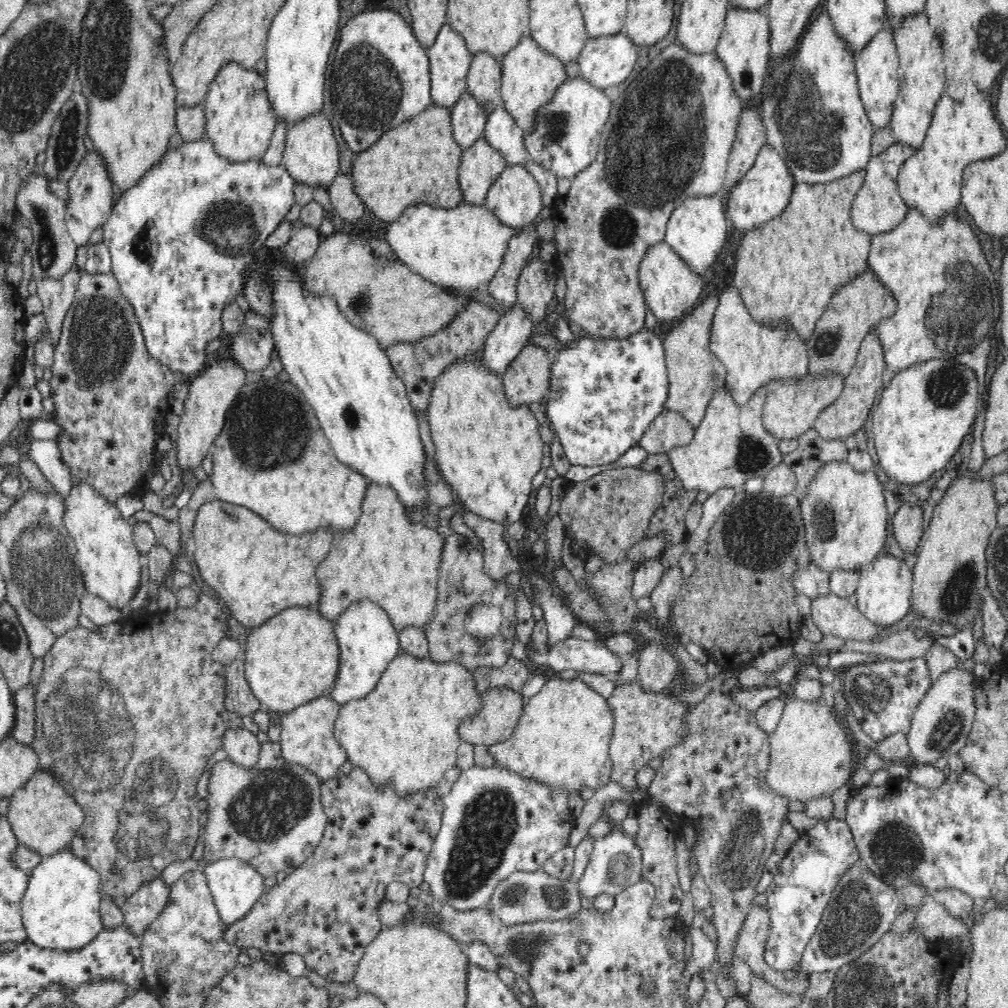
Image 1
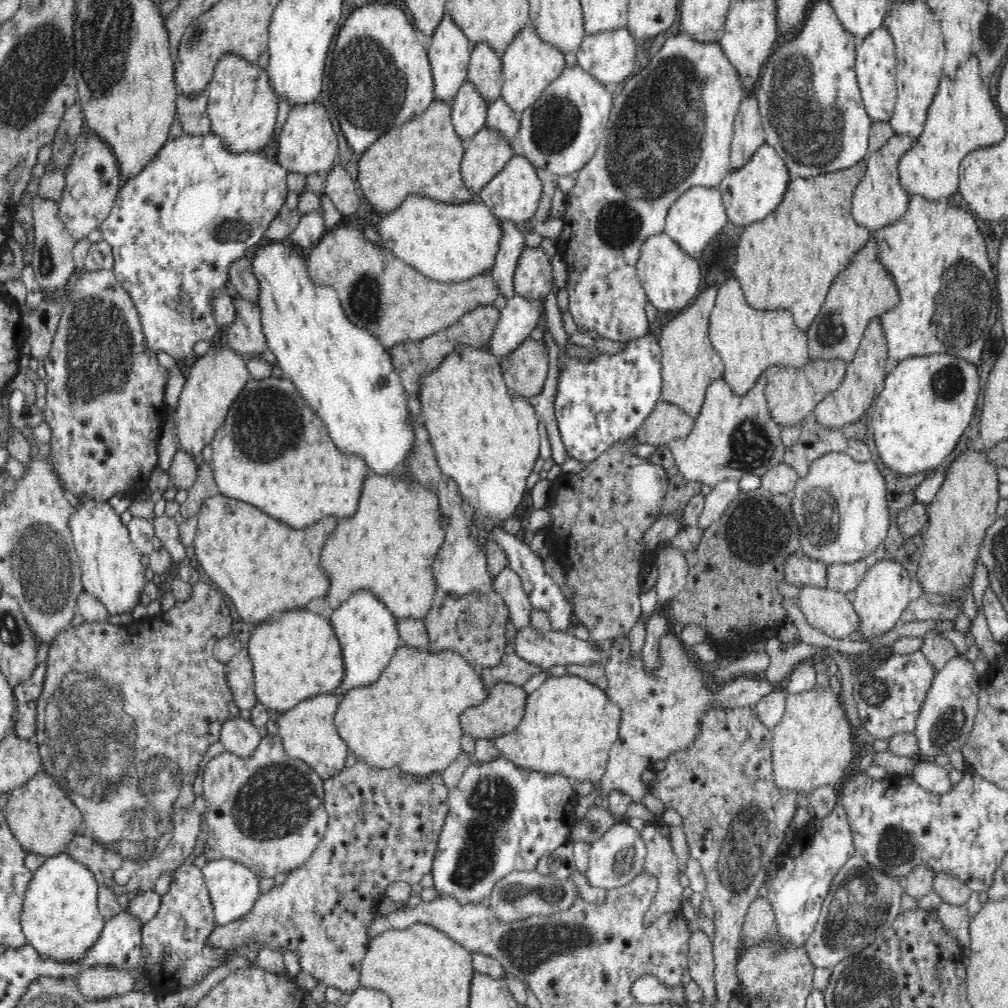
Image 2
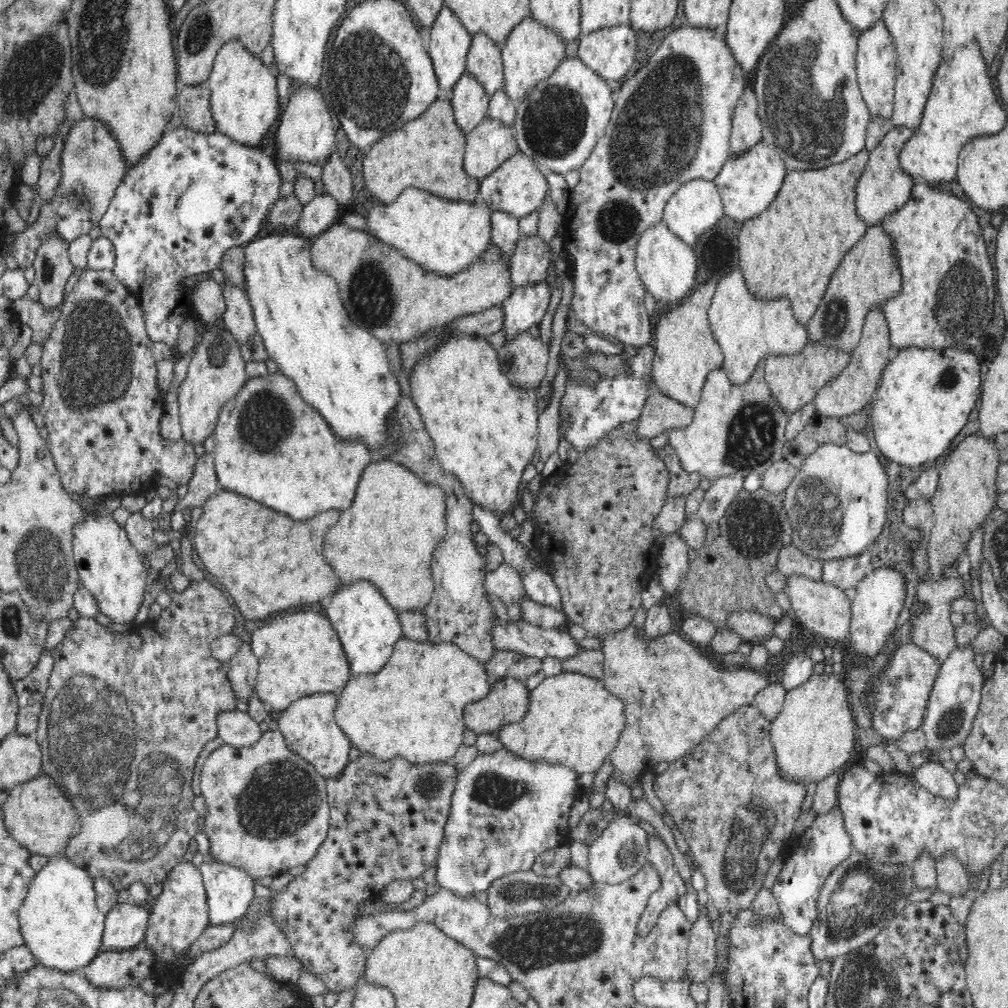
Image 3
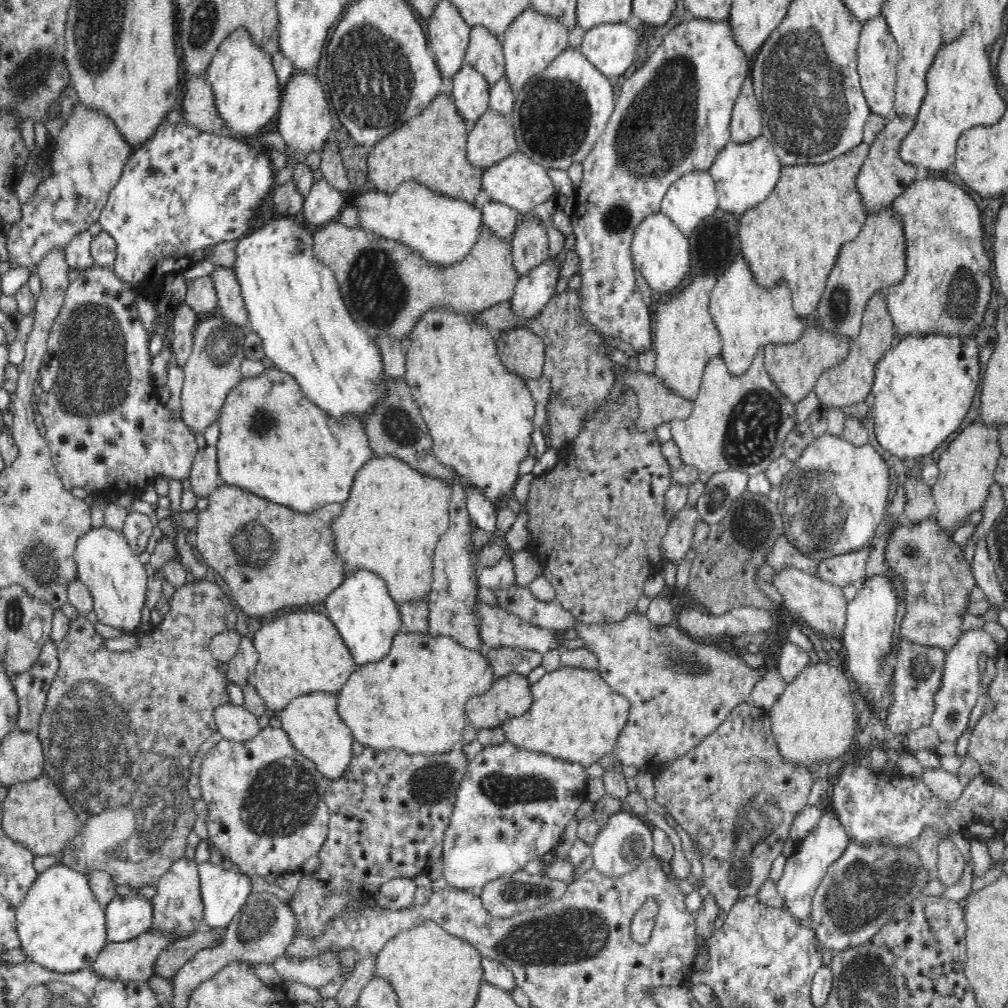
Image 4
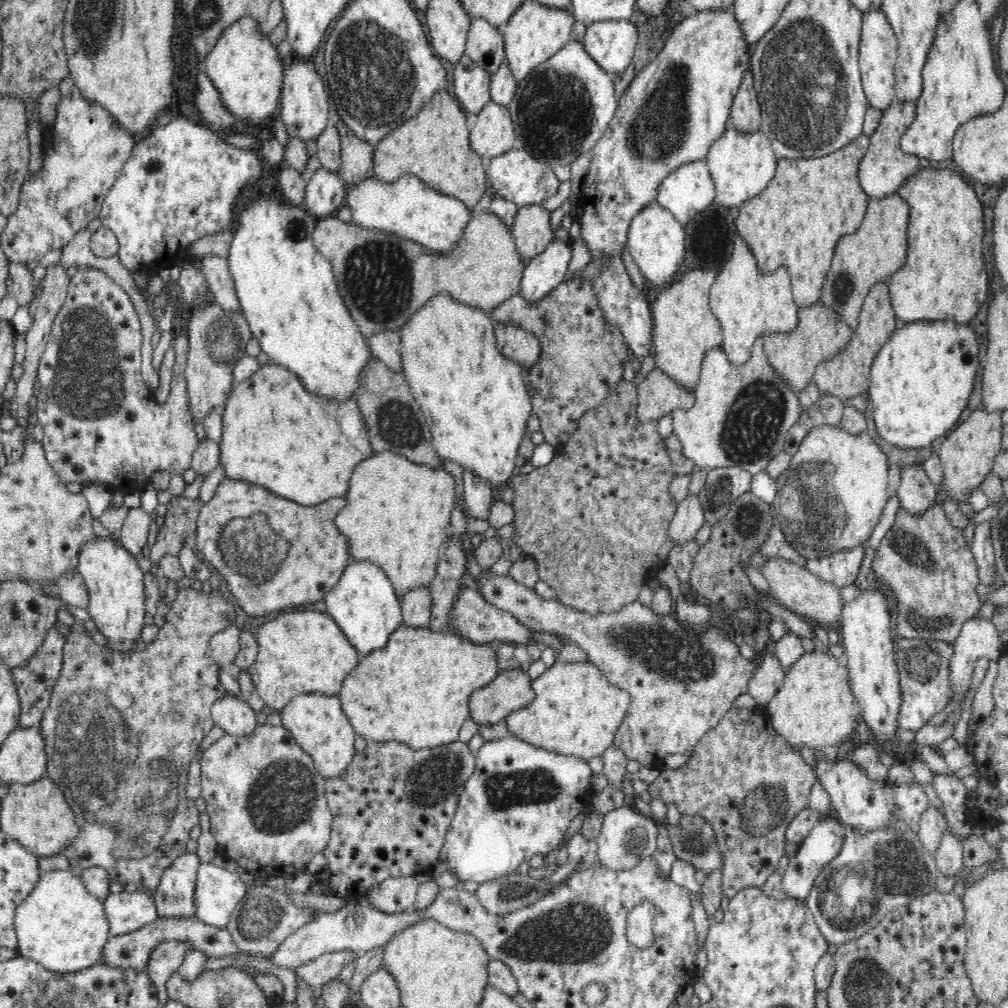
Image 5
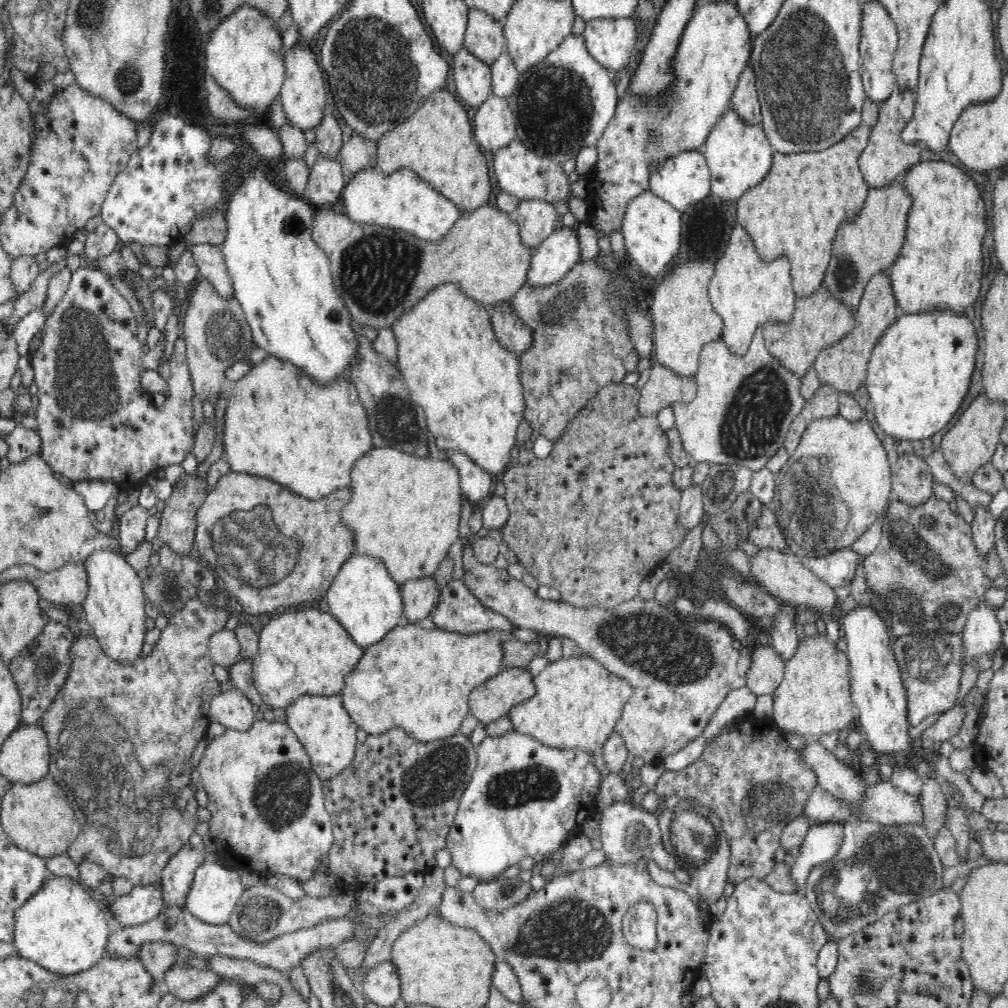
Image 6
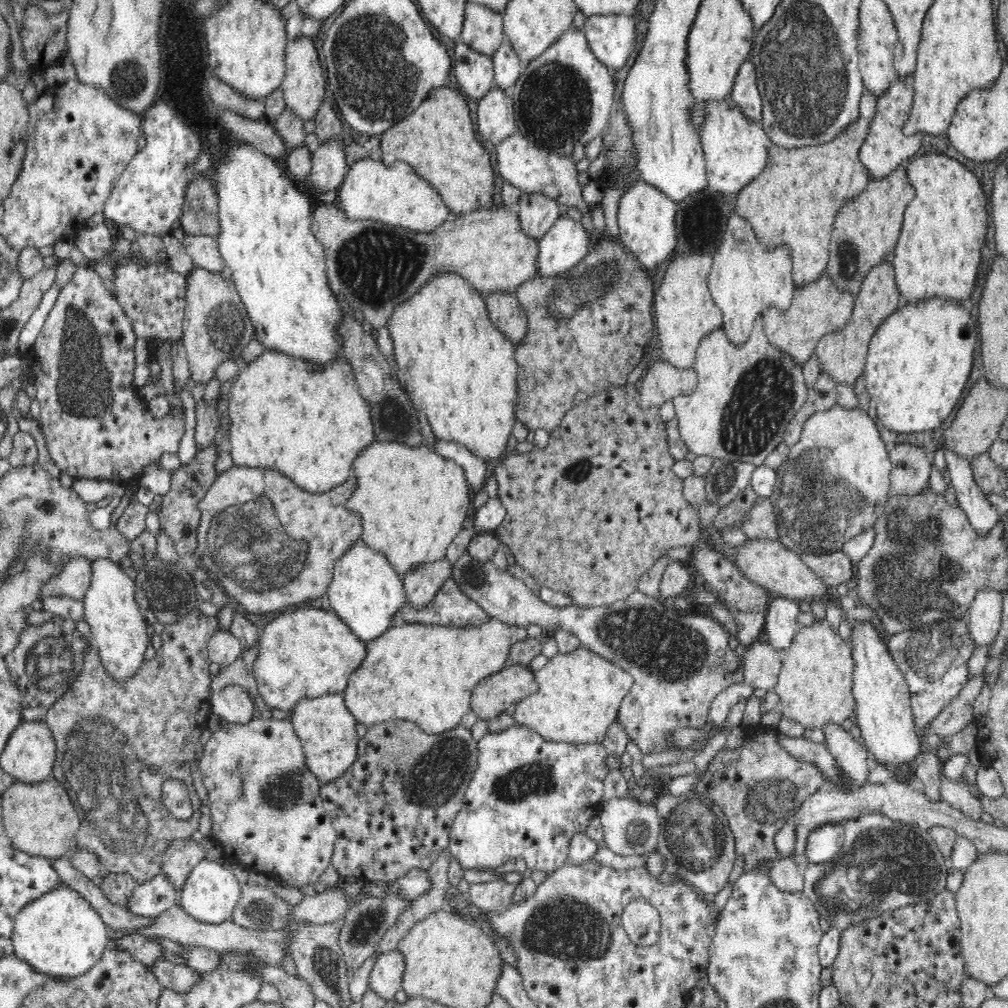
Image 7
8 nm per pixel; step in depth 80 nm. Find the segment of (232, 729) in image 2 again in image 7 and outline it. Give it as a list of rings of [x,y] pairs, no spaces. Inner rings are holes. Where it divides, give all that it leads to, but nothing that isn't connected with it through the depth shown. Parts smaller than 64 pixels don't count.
[[[230,684],[210,696],[211,712],[222,717],[223,722],[246,724],[254,716],[254,701],[241,686]]]

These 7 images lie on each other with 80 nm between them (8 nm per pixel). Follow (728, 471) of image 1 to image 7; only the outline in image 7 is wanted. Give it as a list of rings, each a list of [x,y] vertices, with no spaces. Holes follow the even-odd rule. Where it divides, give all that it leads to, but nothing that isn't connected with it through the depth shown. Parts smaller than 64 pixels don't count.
[[[756,318],[753,328],[752,338],[742,348],[728,340],[723,327],[704,336],[694,362],[697,384],[690,394],[673,399],[681,439],[696,456],[762,466],[768,454],[783,442],[788,422],[807,400],[802,366],[770,344],[762,320]]]

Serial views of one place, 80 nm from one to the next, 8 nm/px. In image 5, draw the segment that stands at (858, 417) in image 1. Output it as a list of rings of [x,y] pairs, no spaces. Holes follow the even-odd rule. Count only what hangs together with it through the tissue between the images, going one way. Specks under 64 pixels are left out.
[[[876,282],[874,285],[862,304],[858,316],[858,328],[853,331],[850,342],[844,346],[844,350],[840,350],[832,358],[828,358],[816,366],[813,380],[821,394],[831,394],[845,402],[847,399],[866,393],[868,390],[870,366],[872,366],[874,356],[890,340],[890,336],[899,325],[891,305],[887,283]]]

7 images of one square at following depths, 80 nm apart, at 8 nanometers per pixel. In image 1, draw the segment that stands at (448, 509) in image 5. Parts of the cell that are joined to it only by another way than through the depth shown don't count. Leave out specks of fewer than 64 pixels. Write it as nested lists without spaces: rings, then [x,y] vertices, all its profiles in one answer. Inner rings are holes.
[[[369,484],[361,508],[360,524],[352,532],[335,535],[328,556],[317,567],[316,578],[321,586],[319,613],[333,624],[350,604],[369,600],[389,616],[396,633],[409,627],[426,630],[436,606],[442,537],[437,530],[424,527],[424,523],[412,525],[408,509],[390,487]]]

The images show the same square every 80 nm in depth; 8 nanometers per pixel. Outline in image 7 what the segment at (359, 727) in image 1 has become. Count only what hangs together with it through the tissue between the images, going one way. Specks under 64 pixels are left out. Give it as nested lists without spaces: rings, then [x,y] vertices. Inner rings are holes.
[[[490,619],[488,623],[482,625],[471,625],[470,627],[446,627],[440,625],[426,625],[421,623],[407,623],[404,626],[392,626],[383,636],[376,640],[366,642],[366,656],[362,664],[349,676],[347,687],[343,692],[345,705],[354,715],[354,718],[360,724],[366,727],[374,726],[380,722],[388,722],[388,720],[410,720],[415,722],[419,728],[426,734],[442,734],[446,730],[451,730],[461,724],[462,716],[471,711],[471,696],[473,688],[486,676],[490,676],[496,672],[500,672],[508,664],[510,645],[515,642],[528,638],[527,630],[515,625],[502,623],[497,619]]]

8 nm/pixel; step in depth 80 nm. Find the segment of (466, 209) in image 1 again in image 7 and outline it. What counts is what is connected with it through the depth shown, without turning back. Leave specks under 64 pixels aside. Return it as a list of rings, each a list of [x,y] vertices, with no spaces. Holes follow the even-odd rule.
[[[360,158],[347,168],[338,188],[336,204],[352,220],[374,220],[392,226],[408,228],[420,234],[434,232],[452,216],[438,191],[401,160],[386,166],[381,159]]]

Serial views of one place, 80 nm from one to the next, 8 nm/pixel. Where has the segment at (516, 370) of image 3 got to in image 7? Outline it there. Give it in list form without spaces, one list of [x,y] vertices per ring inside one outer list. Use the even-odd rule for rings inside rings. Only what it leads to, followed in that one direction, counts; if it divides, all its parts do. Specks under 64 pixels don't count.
[[[496,291],[484,297],[492,324],[514,345],[518,344],[527,330],[527,318],[516,292]]]

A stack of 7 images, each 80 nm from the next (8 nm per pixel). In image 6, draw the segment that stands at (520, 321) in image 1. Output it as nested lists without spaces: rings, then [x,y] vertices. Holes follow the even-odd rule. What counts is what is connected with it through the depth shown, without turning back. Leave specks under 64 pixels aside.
[[[559,223],[554,232],[533,251],[526,283],[536,289],[554,284],[580,263],[580,251],[577,230]]]

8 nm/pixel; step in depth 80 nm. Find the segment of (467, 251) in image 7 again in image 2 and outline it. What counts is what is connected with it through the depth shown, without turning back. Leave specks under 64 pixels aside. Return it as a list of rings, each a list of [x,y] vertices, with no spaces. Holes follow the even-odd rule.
[[[347,226],[326,232],[307,252],[306,261],[311,281],[334,288],[352,324],[373,334],[387,348],[438,334],[476,307],[492,306],[500,296],[490,270],[462,282],[438,282]]]

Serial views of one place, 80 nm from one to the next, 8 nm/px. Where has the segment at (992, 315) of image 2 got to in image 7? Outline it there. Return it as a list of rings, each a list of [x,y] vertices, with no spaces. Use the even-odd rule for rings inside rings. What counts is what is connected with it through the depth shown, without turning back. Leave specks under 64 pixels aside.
[[[918,155],[905,168],[909,183],[915,192],[906,207],[900,236],[890,257],[895,271],[895,283],[903,301],[916,302],[924,299],[950,299],[962,303],[969,299],[980,266],[980,248],[986,238],[988,210],[982,186],[976,175],[962,163],[944,155]]]

